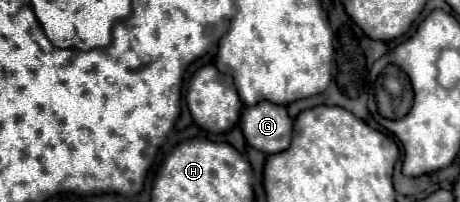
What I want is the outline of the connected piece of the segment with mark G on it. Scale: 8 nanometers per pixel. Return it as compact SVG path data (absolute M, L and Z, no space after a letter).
M258 102L252 108L244 108L242 132L252 148L264 154L276 154L290 146L292 118L288 116L286 106Z

